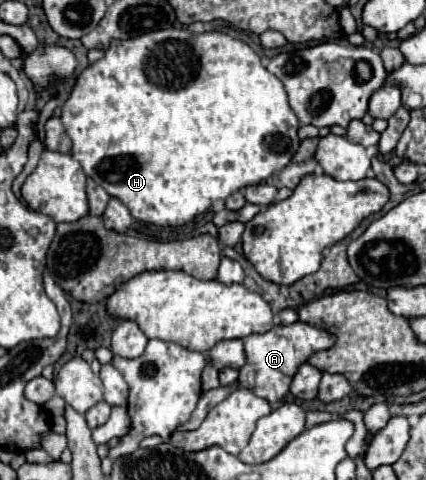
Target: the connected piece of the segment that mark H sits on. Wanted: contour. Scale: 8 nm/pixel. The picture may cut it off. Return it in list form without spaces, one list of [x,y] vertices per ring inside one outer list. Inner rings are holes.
[[[160,29],[128,41],[112,41],[106,55],[100,61],[86,67],[78,77],[68,101],[62,105],[62,123],[66,127],[68,137],[72,139],[72,157],[82,165],[84,173],[92,177],[100,187],[104,187],[108,195],[118,197],[124,205],[128,205],[134,219],[162,227],[184,225],[192,221],[196,215],[204,213],[216,199],[226,199],[228,195],[248,185],[264,183],[266,179],[270,179],[270,175],[282,171],[286,165],[292,163],[302,143],[302,139],[298,137],[300,121],[288,105],[288,97],[282,81],[278,81],[278,77],[274,77],[260,63],[260,57],[252,47],[222,31],[208,31],[196,35],[188,29]]]

